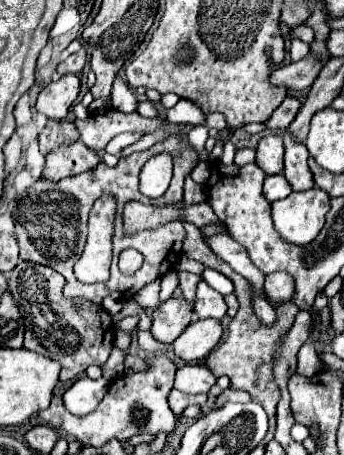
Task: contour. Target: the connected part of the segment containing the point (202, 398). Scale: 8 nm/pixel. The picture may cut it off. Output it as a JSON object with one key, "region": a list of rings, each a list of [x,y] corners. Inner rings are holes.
{"region":[[[177,389],[171,391],[169,395],[169,407],[175,415],[179,415],[187,405],[203,405],[207,401],[207,395],[201,393],[201,395],[187,395],[187,393],[181,393]]]}

